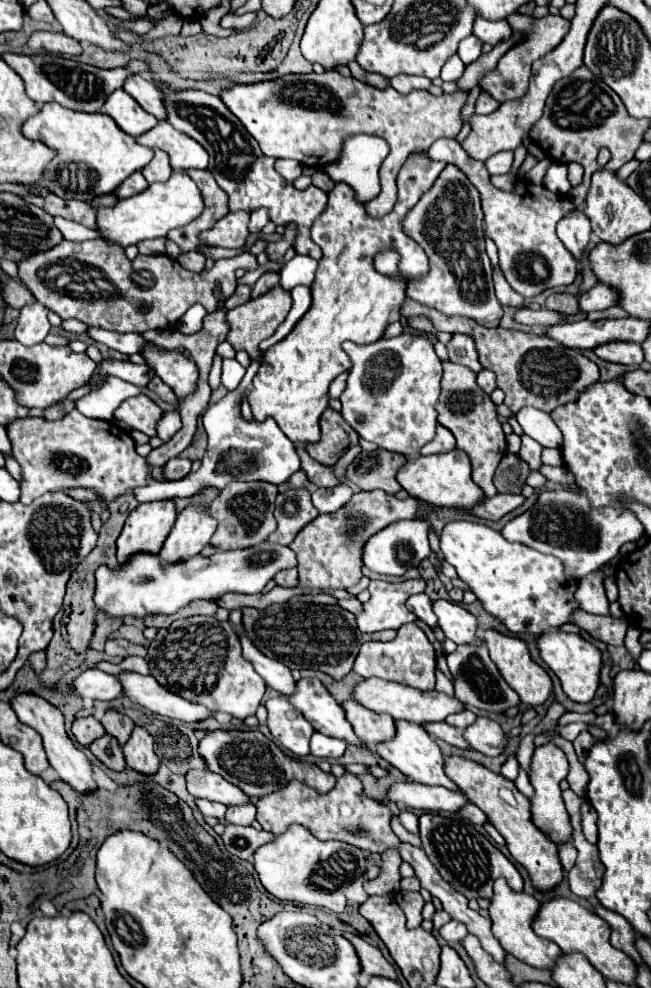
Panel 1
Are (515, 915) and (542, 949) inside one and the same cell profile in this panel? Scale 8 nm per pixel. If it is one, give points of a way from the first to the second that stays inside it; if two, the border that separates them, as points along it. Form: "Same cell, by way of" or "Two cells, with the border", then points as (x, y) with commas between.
Same cell, by way of (526, 933)

